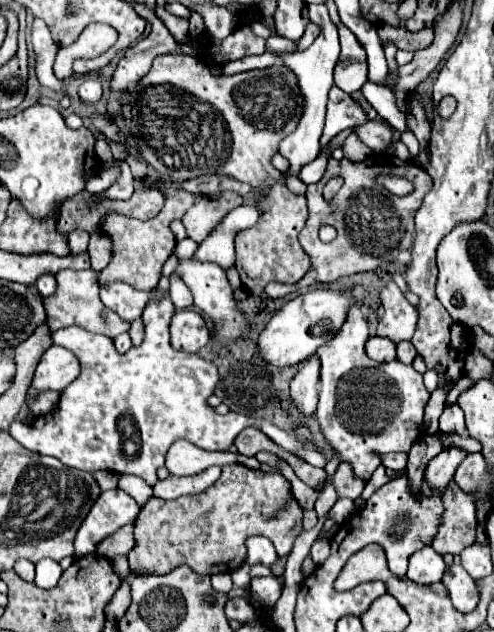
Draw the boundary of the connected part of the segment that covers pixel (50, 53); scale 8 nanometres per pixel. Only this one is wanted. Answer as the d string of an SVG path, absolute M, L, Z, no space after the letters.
M36 18L34 26L32 26L32 44L34 44L34 52L36 52L36 76L38 76L38 82L44 88L52 90L52 92L58 92L58 94L64 92L64 82L58 80L54 76L54 72L52 72L52 64L54 64L58 46L52 40L46 22L40 20L40 18Z

